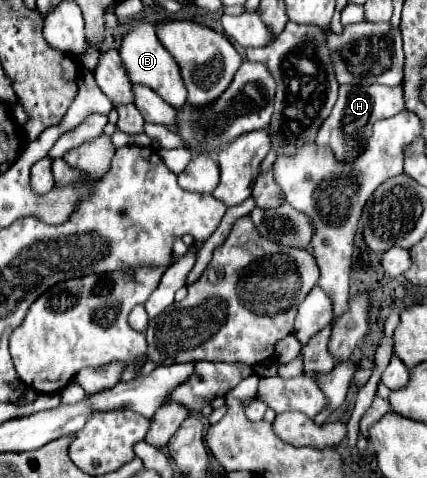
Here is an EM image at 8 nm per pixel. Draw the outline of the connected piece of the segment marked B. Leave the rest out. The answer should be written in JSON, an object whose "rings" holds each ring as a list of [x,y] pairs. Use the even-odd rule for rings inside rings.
{"rings":[[[141,23],[139,27],[135,27],[131,33],[127,33],[123,37],[123,43],[121,43],[121,51],[119,51],[125,67],[127,67],[127,73],[129,73],[129,79],[137,85],[145,85],[149,89],[153,89],[161,99],[165,99],[169,105],[173,105],[175,109],[183,107],[187,103],[187,89],[185,89],[185,83],[183,83],[183,77],[181,77],[181,71],[177,67],[177,61],[169,55],[169,51],[161,45],[161,41],[157,39],[155,35],[155,29],[153,25],[147,25],[147,23]]]}

